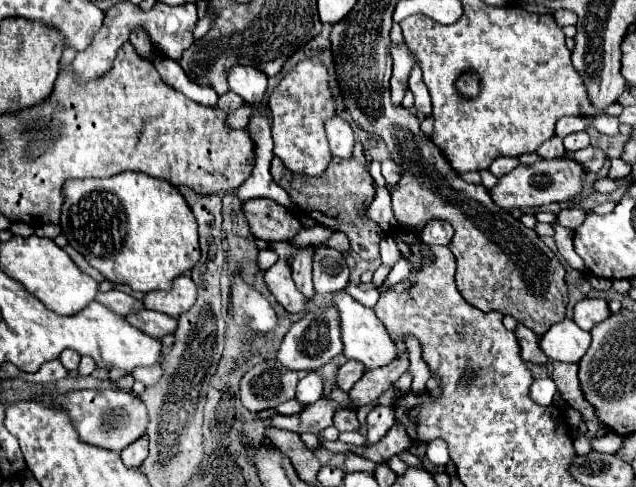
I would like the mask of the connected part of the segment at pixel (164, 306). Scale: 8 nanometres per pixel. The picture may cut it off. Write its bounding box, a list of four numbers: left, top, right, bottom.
[143,274,195,318]

